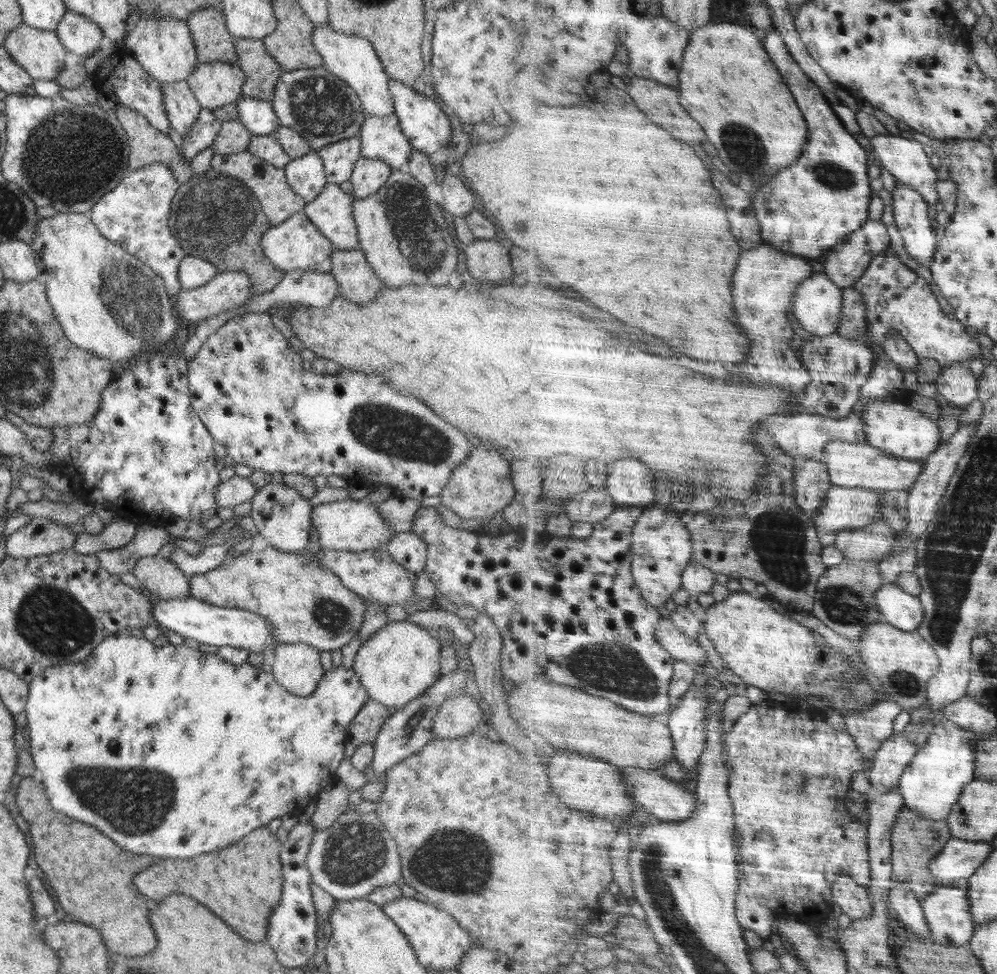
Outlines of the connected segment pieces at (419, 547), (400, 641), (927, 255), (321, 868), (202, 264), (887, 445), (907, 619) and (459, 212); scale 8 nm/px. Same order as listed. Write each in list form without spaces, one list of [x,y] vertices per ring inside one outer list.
[[[414,532],[395,533],[384,550],[390,553],[390,557],[400,563],[402,567],[412,572],[424,571],[426,566],[426,556],[428,554],[428,544],[418,537]]]
[[[392,621],[360,644],[354,658],[354,672],[368,691],[368,698],[399,709],[424,694],[440,676],[441,644],[429,629],[411,621]]]
[[[901,181],[892,194],[894,215],[907,252],[920,264],[932,263],[940,246],[936,245],[937,228],[930,218],[925,196]]]
[[[351,808],[338,816],[336,822],[327,830],[314,832],[305,864],[312,882],[332,895],[336,902],[367,898],[374,889],[392,886],[402,878],[401,861],[396,842],[374,811],[358,813]]]
[[[188,254],[178,268],[178,279],[184,289],[206,286],[220,272],[210,261]]]
[[[876,401],[870,402],[866,408],[860,405],[856,409],[864,414],[868,443],[884,449],[890,455],[912,460],[929,459],[944,445],[942,428],[940,428],[936,417],[912,408],[911,404]]]
[[[896,583],[886,584],[878,593],[882,622],[896,625],[905,631],[915,631],[926,618],[923,600]]]
[[[446,174],[440,186],[442,187],[440,206],[450,215],[464,217],[474,210],[476,194],[460,178]]]

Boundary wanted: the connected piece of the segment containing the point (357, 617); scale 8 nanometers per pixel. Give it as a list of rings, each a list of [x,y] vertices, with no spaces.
[[[268,546],[266,549],[258,552],[253,552],[250,549],[237,557],[233,555],[232,550],[229,550],[226,559],[220,566],[218,566],[218,568],[214,568],[214,570],[210,570],[210,572],[206,572],[206,574],[194,574],[194,576],[188,576],[188,580],[190,581],[190,596],[198,600],[206,601],[217,607],[244,609],[262,615],[262,617],[266,617],[266,619],[268,619],[268,621],[275,627],[274,639],[276,639],[276,644],[304,643],[308,644],[308,646],[317,648],[320,652],[341,649],[345,644],[348,644],[348,642],[350,642],[350,640],[352,640],[352,638],[354,638],[354,636],[361,630],[364,612],[366,612],[365,600],[360,595],[356,594],[356,592],[352,592],[352,590],[346,588],[336,574],[332,574],[330,570],[324,570],[322,566],[318,566],[318,564],[316,564],[314,560],[310,560],[308,556],[302,556],[302,554],[298,554],[298,552],[284,552],[278,550],[278,548],[274,548],[274,546]]]

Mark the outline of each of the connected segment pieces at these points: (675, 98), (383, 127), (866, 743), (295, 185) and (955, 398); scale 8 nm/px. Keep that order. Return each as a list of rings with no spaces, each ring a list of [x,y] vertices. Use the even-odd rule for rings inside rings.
[[[635,77],[628,86],[629,94],[656,124],[668,128],[684,142],[704,142],[708,134],[694,120],[681,102],[680,89],[649,78]]]
[[[395,114],[386,118],[366,115],[359,137],[361,156],[378,158],[398,171],[406,169],[414,149]]]
[[[896,701],[878,702],[876,706],[860,712],[842,710],[848,732],[856,738],[858,748],[864,754],[867,774],[874,768],[876,755],[882,745],[895,735],[894,726],[904,707]]]
[[[314,152],[291,159],[283,169],[288,185],[306,203],[312,202],[328,183],[322,159]]]
[[[957,361],[944,369],[936,385],[951,405],[963,410],[979,399],[980,382],[968,362]]]

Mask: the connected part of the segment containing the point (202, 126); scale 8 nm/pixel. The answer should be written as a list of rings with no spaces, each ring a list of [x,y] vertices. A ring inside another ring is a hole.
[[[202,109],[198,120],[194,122],[188,136],[183,137],[184,158],[190,163],[194,156],[207,148],[211,148],[218,130],[222,128],[222,121],[210,109]]]

